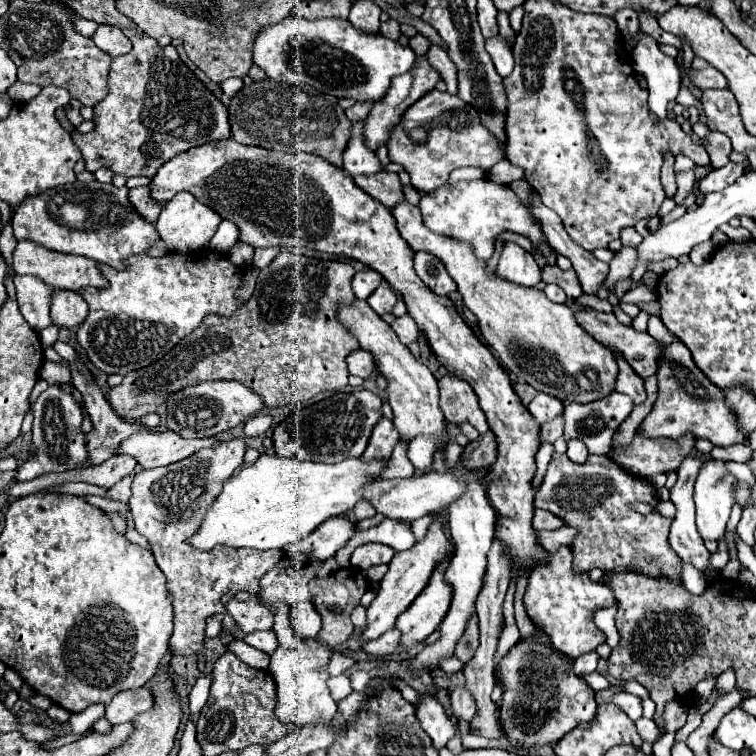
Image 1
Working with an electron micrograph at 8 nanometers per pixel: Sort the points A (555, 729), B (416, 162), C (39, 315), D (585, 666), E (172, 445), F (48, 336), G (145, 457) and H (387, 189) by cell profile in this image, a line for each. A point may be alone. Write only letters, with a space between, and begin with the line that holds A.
A
B
C
D
E G
F
H

